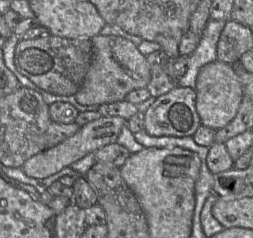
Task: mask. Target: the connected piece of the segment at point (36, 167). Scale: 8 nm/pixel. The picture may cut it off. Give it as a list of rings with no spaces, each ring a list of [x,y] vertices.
[[[101,116],[99,119],[89,122],[79,129],[73,136],[65,139],[58,145],[42,151],[29,158],[22,166],[23,172],[33,178],[46,178],[51,176],[72,163],[78,161],[89,153],[93,153],[99,148],[116,143],[117,138],[127,120],[118,116]]]

